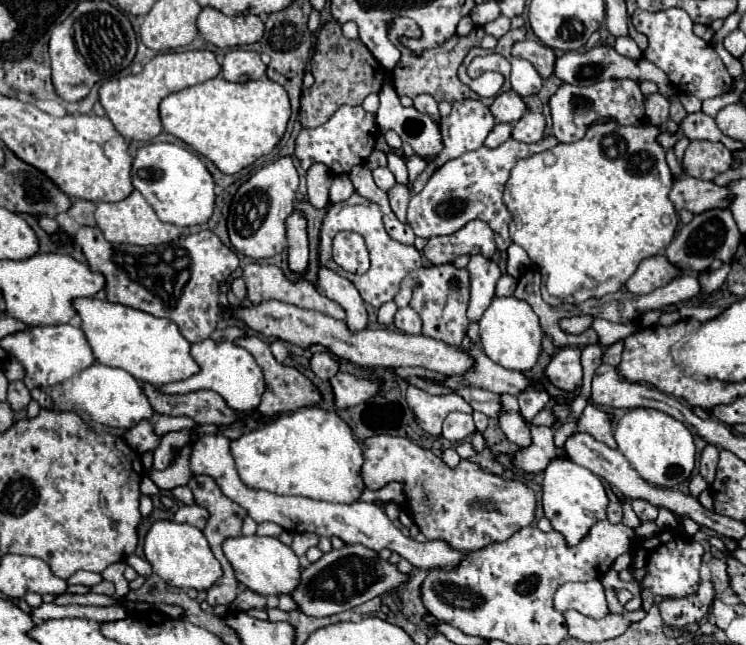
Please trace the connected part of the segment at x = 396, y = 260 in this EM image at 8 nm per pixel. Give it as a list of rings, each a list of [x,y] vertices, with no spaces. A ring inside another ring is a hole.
[[[357,192],[343,202],[343,204],[331,204],[327,208],[327,214],[325,214],[325,220],[323,220],[323,226],[321,226],[321,244],[319,244],[319,262],[323,268],[329,268],[333,272],[337,272],[339,276],[351,280],[355,284],[355,288],[359,290],[361,298],[371,304],[373,308],[381,308],[385,302],[393,300],[395,294],[399,292],[399,284],[401,280],[411,272],[411,270],[417,270],[421,268],[421,254],[415,250],[415,246],[405,246],[397,240],[393,240],[385,226],[383,226],[383,212],[381,208],[367,200],[362,196],[359,196]],[[339,230],[351,230],[351,232],[357,232],[365,238],[367,242],[367,248],[369,248],[369,256],[371,256],[371,268],[369,272],[357,276],[357,274],[349,274],[345,270],[341,270],[333,258],[331,258],[331,242],[335,238],[335,234]]]

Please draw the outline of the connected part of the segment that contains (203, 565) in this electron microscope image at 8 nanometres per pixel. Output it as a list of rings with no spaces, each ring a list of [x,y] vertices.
[[[167,520],[155,522],[145,536],[145,558],[151,562],[153,572],[157,576],[161,576],[167,584],[177,588],[209,590],[223,576],[223,568],[219,560],[213,556],[205,534],[191,524],[179,524]]]

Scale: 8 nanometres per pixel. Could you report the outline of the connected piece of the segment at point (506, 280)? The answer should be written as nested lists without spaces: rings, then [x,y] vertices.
[[[505,274],[499,282],[497,282],[497,288],[495,288],[495,296],[511,296],[515,292],[515,278],[511,278],[509,274]]]

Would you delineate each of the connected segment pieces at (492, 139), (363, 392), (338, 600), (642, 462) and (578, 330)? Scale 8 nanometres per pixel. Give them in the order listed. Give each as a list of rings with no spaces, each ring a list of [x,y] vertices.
[[[499,122],[499,124],[489,132],[489,136],[487,136],[487,140],[485,140],[485,146],[487,146],[487,148],[497,148],[497,146],[501,146],[505,140],[509,140],[509,138],[511,138],[511,124]]]
[[[339,372],[335,378],[331,378],[331,386],[335,392],[335,406],[351,408],[377,396],[383,388],[383,380],[365,380],[347,372]]]
[[[345,544],[339,550],[323,554],[315,564],[309,564],[301,572],[301,584],[293,592],[293,600],[299,604],[299,610],[307,616],[333,616],[345,610],[351,610],[383,592],[399,586],[407,580],[407,574],[401,574],[397,566],[381,560],[375,550],[369,550],[359,544]]]
[[[635,408],[617,422],[615,440],[623,456],[649,484],[671,488],[691,478],[695,468],[693,434],[673,416],[651,408]]]
[[[573,316],[573,318],[561,318],[559,328],[567,334],[583,334],[587,328],[591,328],[593,318],[591,316]]]

